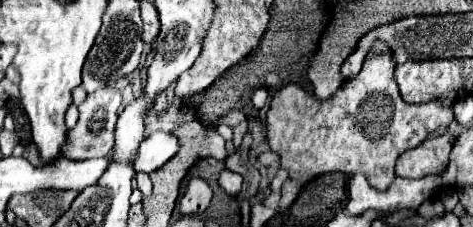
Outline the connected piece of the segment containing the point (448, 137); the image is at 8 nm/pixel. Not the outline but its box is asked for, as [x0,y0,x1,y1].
[395,133,455,179]

